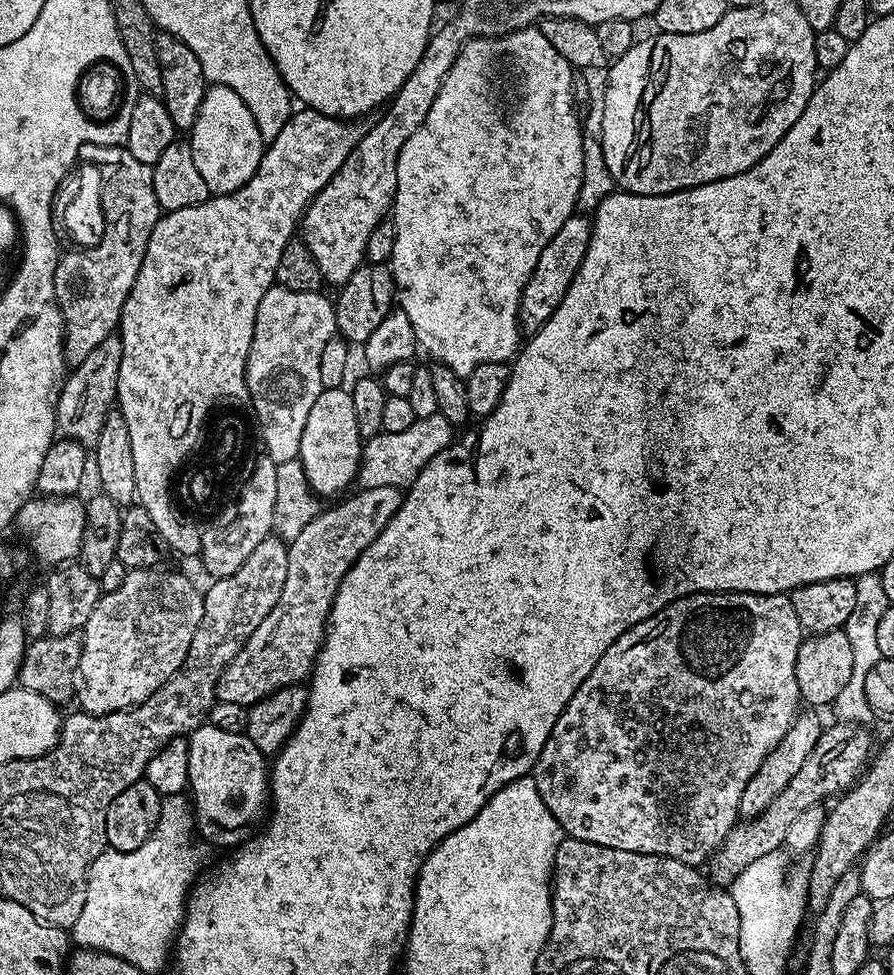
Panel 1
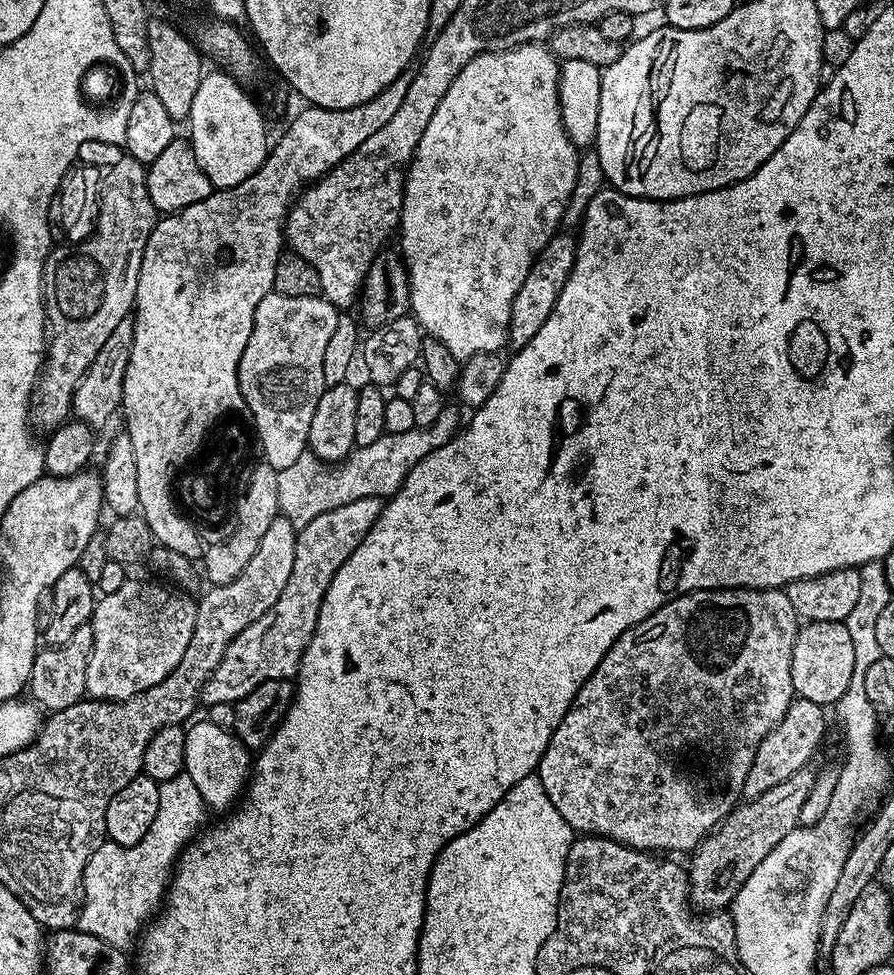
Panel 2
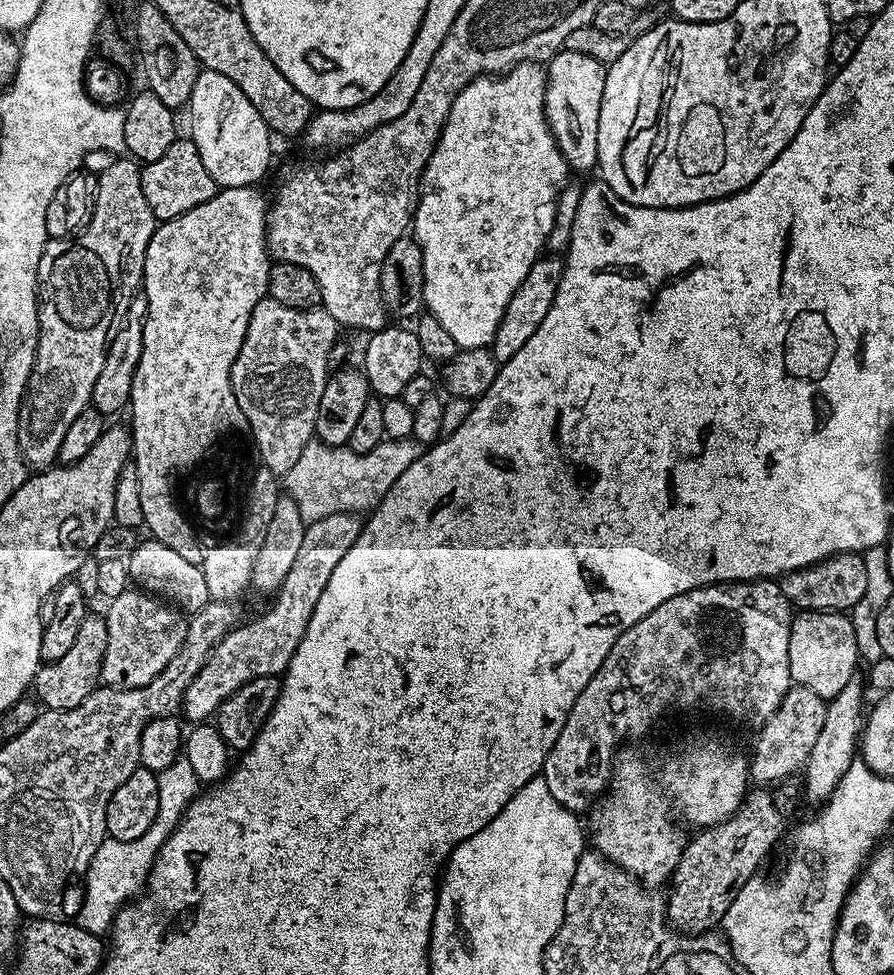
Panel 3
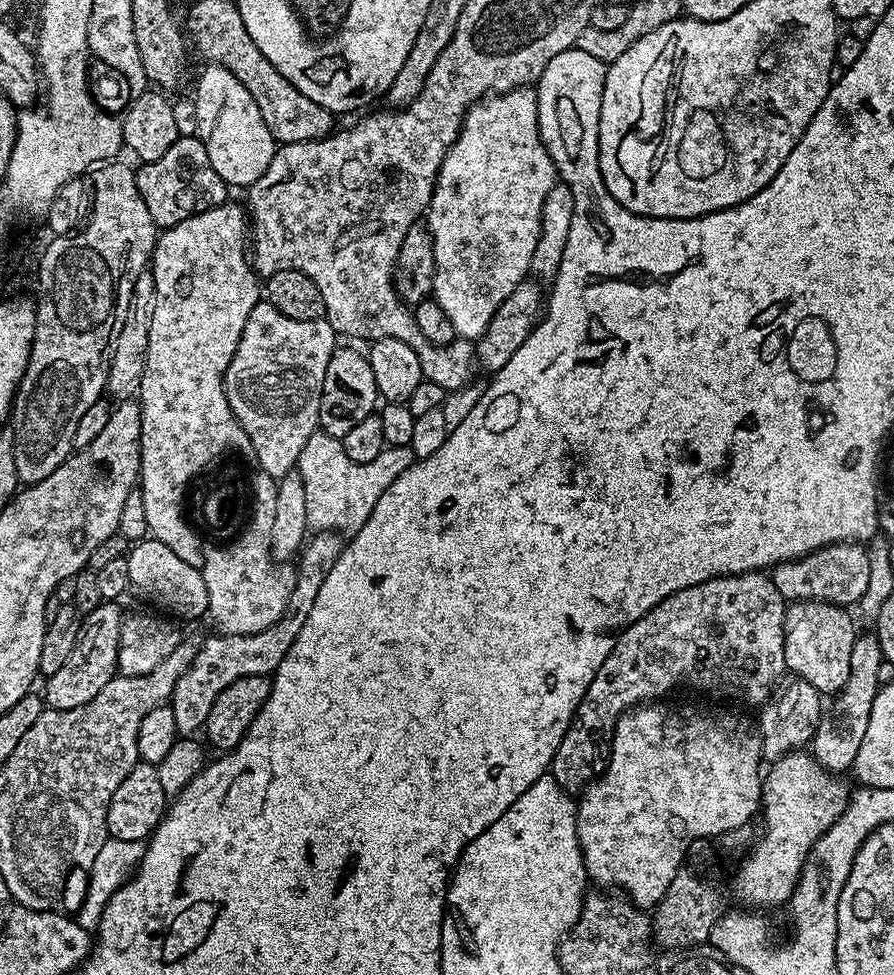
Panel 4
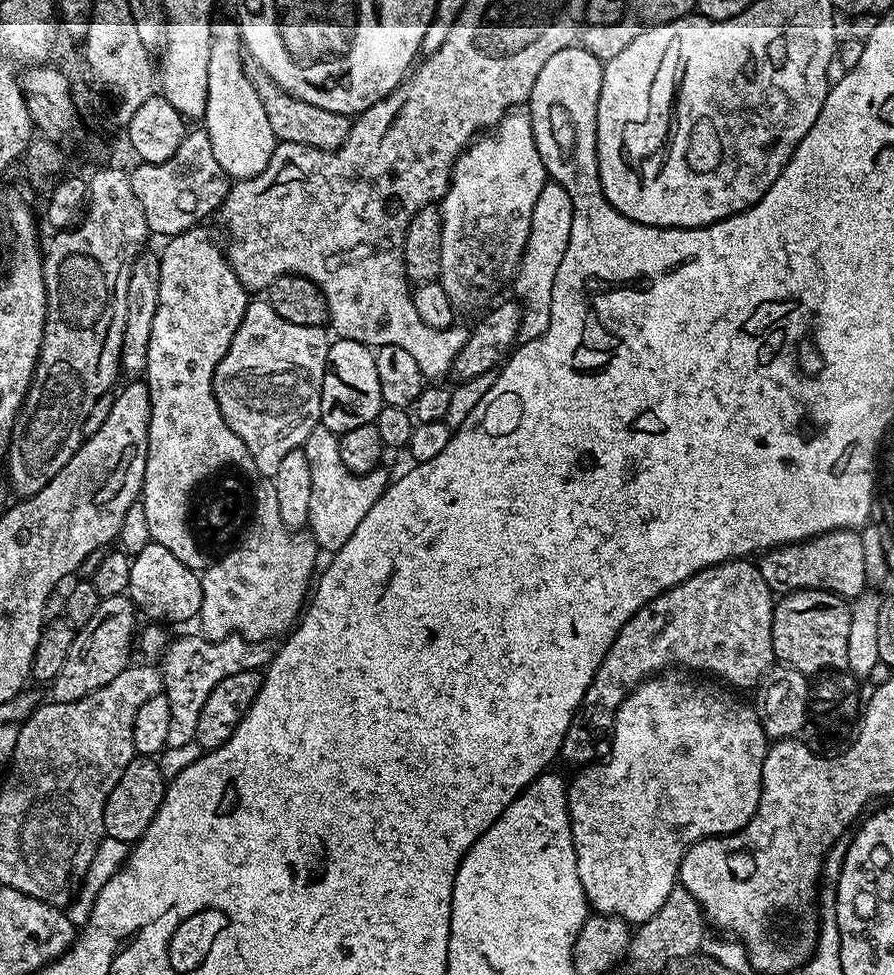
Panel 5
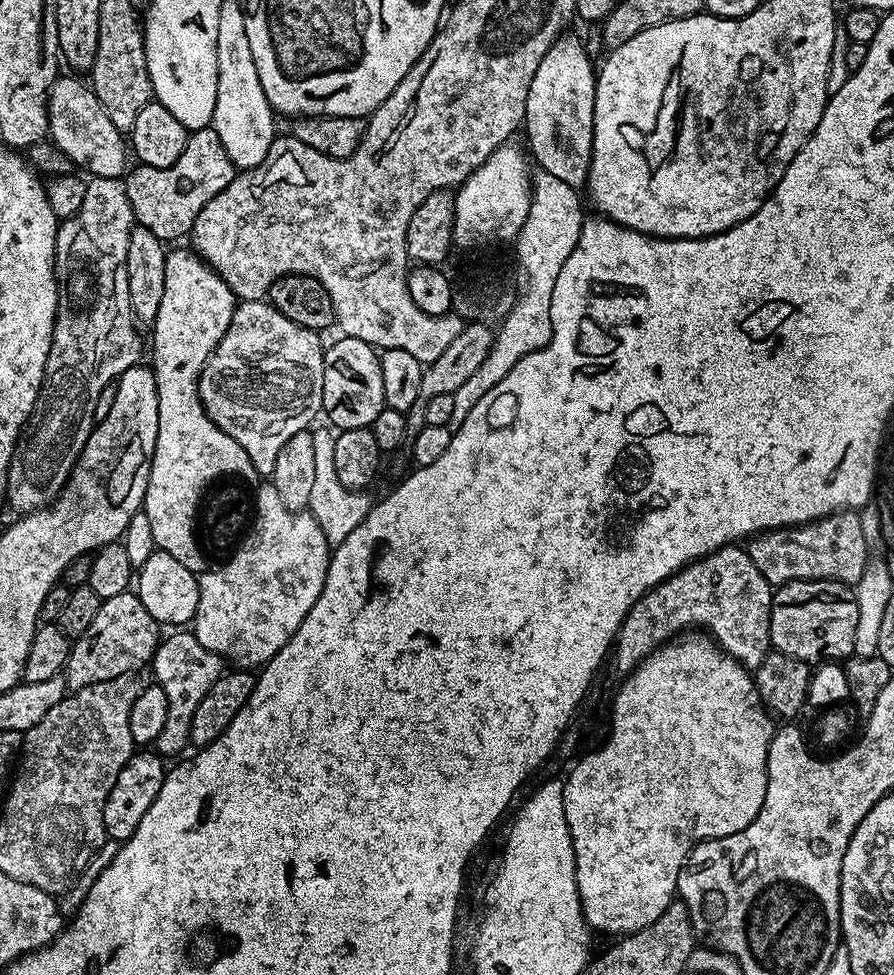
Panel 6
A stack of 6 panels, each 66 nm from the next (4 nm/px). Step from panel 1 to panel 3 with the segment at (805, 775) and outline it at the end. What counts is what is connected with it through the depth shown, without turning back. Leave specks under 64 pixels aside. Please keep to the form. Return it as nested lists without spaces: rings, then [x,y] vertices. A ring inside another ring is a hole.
[[[756,786],[745,796],[735,814],[709,828],[697,831],[682,849],[682,858],[672,873],[668,902],[668,923],[677,932],[711,932],[723,921],[738,890],[761,871],[760,863],[772,852],[788,824],[792,796],[772,792],[771,787]]]

